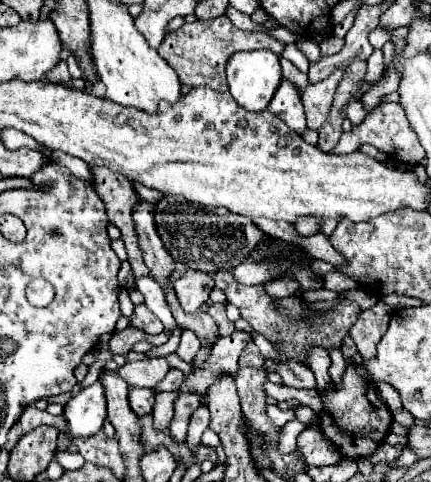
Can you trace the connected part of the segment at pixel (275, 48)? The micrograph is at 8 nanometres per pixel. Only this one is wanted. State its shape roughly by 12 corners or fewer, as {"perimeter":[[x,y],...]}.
{"perimeter":[[228,16],[168,32],[158,54],[180,82],[226,92],[226,60],[284,44]]}

